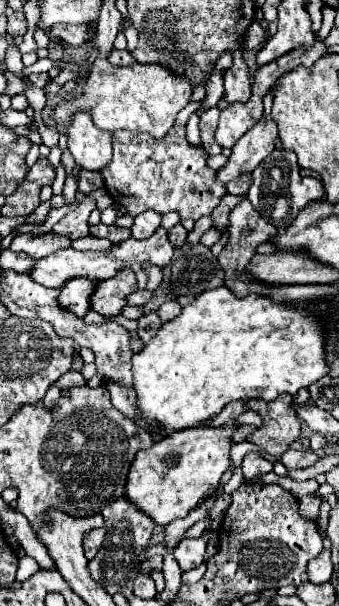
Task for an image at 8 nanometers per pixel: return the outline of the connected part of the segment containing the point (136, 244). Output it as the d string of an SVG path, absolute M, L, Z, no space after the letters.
M163 226L157 228L157 232L145 240L135 240L135 238L129 238L125 242L119 242L119 244L113 244L109 252L79 252L79 250L73 250L73 248L67 248L67 250L57 250L55 254L47 256L47 258L41 258L37 260L31 276L35 278L35 282L47 286L47 288L61 288L63 282L71 280L71 278L77 278L77 276L87 276L87 278L97 278L97 280L107 280L107 278L113 278L119 270L123 268L129 268L133 262L137 264L151 264L151 266L167 266L173 258L173 244L169 242L167 238L167 230Z

